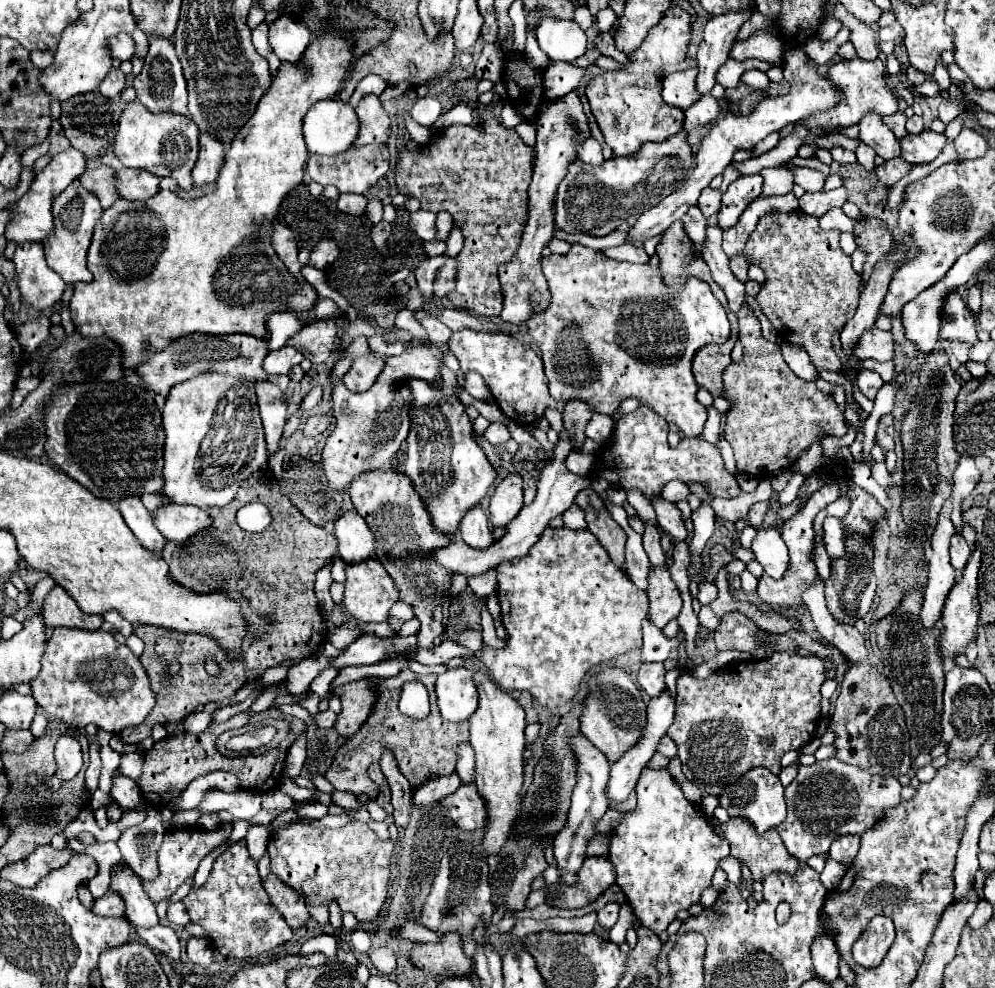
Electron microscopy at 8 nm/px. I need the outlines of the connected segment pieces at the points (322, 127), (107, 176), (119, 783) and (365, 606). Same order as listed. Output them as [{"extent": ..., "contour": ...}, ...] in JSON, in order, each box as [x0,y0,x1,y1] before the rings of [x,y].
[{"extent":[303,99,359,155],"contour":[[[325,99],[315,103],[303,119],[303,135],[309,153],[337,155],[357,139],[359,119],[349,103]]]},{"extent":[79,167,121,209],"contour":[[[95,167],[95,169],[87,169],[81,177],[79,183],[85,187],[85,191],[93,193],[103,209],[109,209],[113,201],[117,201],[121,195],[117,195],[117,191],[113,191],[113,173],[107,167]]]},{"extent":[111,775,143,811],"contour":[[[115,775],[113,777],[113,787],[111,787],[111,797],[121,805],[121,809],[131,811],[137,809],[143,803],[141,797],[141,789],[137,787],[137,783],[125,775]]]},{"extent":[343,559,397,623],"contour":[[[367,559],[361,565],[347,565],[345,567],[347,581],[345,581],[345,595],[343,605],[351,617],[361,623],[381,623],[387,621],[391,605],[397,601],[397,589],[377,559]]]}]

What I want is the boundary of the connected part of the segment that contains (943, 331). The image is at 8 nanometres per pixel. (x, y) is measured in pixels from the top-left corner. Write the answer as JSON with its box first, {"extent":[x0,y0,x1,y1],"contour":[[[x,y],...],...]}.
{"extent":[940,291,979,345],"contour":[[[957,291],[945,295],[945,307],[941,307],[940,337],[950,342],[963,341],[969,345],[979,341],[975,315],[967,309]]]}

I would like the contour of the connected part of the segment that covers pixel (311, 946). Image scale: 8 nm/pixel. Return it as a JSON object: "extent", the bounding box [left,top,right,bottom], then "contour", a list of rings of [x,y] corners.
{"extent":[300,933,337,958],"contour":[[[323,933],[308,939],[300,950],[301,955],[309,955],[315,951],[326,954],[326,957],[332,958],[337,955],[337,939],[333,934]]]}

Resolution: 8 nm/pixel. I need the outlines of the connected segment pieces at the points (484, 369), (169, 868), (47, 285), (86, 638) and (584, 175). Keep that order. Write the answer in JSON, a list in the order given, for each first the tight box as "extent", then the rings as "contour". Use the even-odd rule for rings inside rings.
[{"extent":[449,329,563,427],"contour":[[[461,329],[451,335],[449,347],[459,359],[463,373],[467,371],[481,373],[499,409],[517,425],[523,427],[523,425],[535,423],[539,417],[543,417],[543,411],[547,407],[559,409],[559,411],[563,409],[563,403],[553,401],[553,397],[549,395],[541,357],[531,347],[517,341],[515,337],[505,333],[493,333],[493,331]]]},{"extent":[143,825,231,905],"contour":[[[223,825],[219,831],[197,831],[195,827],[193,829],[167,829],[165,833],[165,839],[159,847],[159,853],[157,853],[157,863],[159,863],[159,877],[155,881],[145,881],[143,887],[145,887],[145,893],[147,897],[157,905],[161,899],[167,899],[171,897],[177,887],[187,879],[187,877],[193,877],[195,875],[195,869],[199,865],[199,861],[215,849],[215,845],[229,837],[231,833],[231,825]]]},{"extent":[13,243,65,309],"contour":[[[19,243],[13,255],[19,291],[35,309],[51,309],[65,291],[65,281],[47,267],[43,243]]]},{"extent":[29,629,155,735],"contour":[[[55,629],[47,641],[43,667],[29,685],[37,705],[47,715],[79,729],[95,723],[113,735],[125,727],[141,725],[155,705],[155,693],[139,657],[125,643],[115,643],[115,637],[101,629]]]},{"extent":[555,129,693,235],"contour":[[[685,129],[663,143],[645,143],[633,157],[613,157],[599,167],[573,159],[565,179],[559,183],[555,201],[555,225],[567,233],[609,235],[629,217],[637,217],[655,207],[661,199],[685,183],[693,163]]]}]

